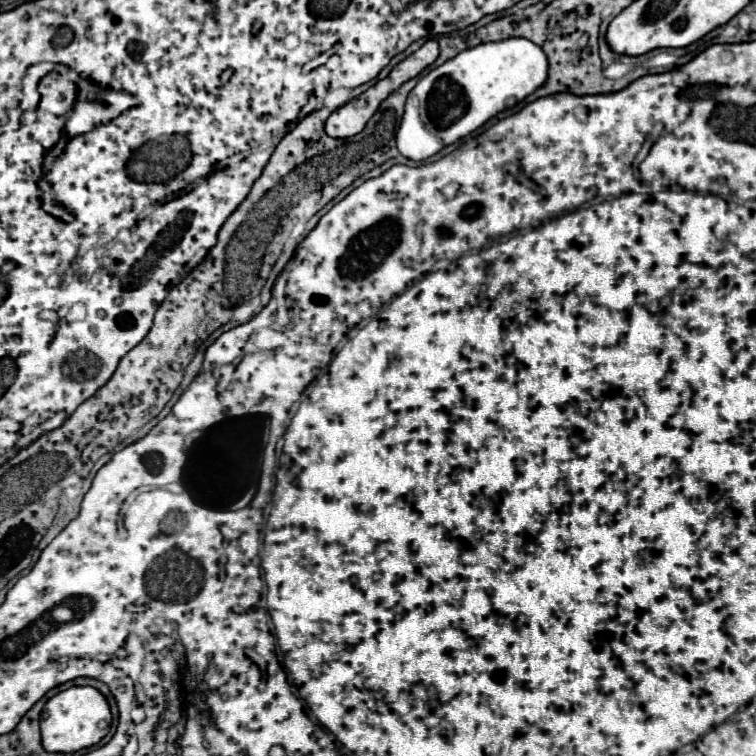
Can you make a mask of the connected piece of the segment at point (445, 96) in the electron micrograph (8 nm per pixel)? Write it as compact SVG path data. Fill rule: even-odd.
M507 38L507 40L499 40L499 42L487 42L487 44L479 44L471 50L459 52L455 58L447 60L445 64L433 68L427 76L423 76L417 82L417 86L409 92L407 104L405 104L405 114L403 114L401 126L397 130L397 150L405 158L421 162L421 160L437 154L443 146L449 146L449 144L457 142L459 138L481 128L489 118L493 118L505 110L505 102L509 98L515 98L517 102L525 100L545 80L547 80L545 52L527 38Z

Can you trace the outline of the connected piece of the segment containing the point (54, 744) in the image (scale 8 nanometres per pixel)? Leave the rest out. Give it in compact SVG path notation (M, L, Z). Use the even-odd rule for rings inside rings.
M71 686L47 700L41 712L41 738L47 752L77 752L95 746L111 724L111 710L105 696L91 686Z

